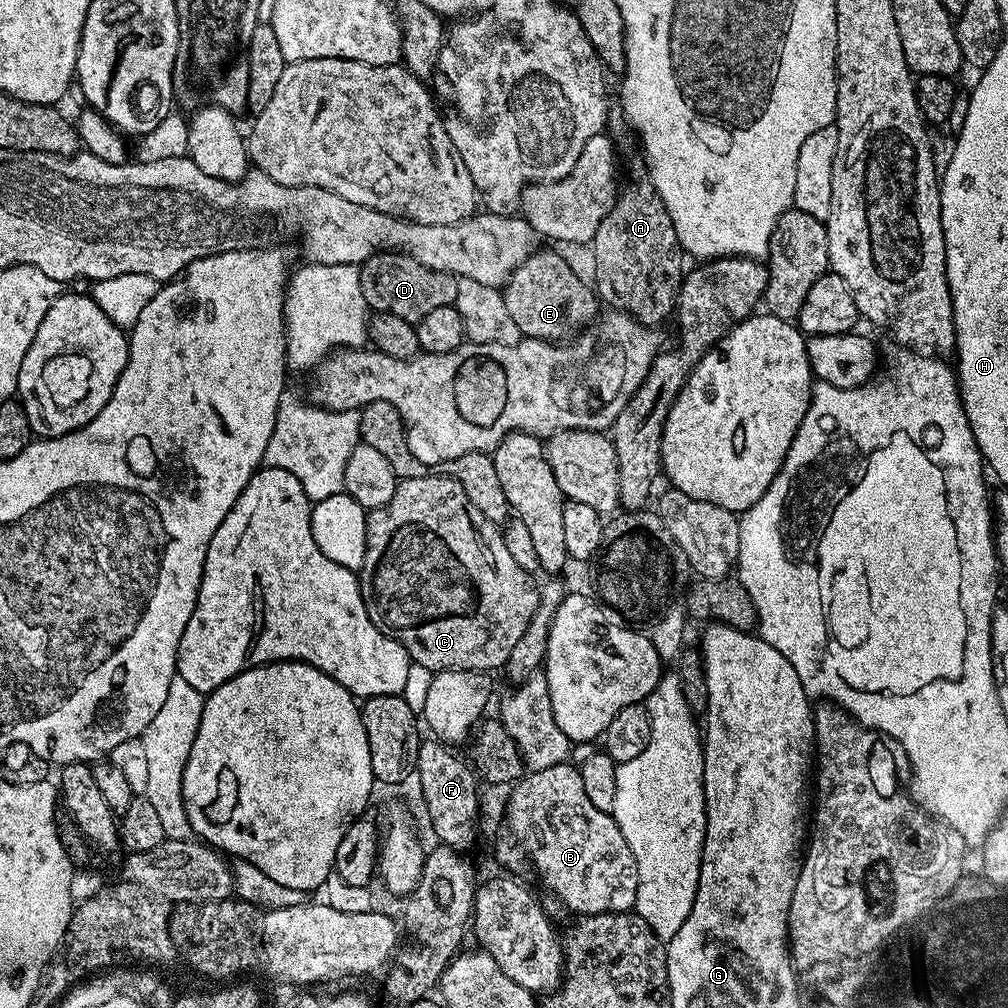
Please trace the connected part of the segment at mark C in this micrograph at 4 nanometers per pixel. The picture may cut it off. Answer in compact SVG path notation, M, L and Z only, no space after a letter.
M429 474L422 478L410 478L409 480L400 480L394 490L394 498L386 502L386 506L378 506L368 512L368 521L366 522L366 558L364 565L360 567L358 579L360 581L360 593L366 606L366 614L370 614L370 622L382 630L390 638L394 638L402 644L408 651L409 657L413 664L426 666L432 673L438 672L483 672L491 673L491 668L503 669L510 658L510 652L518 643L518 638L525 634L527 626L530 624L534 612L538 609L540 589L534 579L533 573L522 570L518 562L514 562L510 550L506 550L504 533L497 525L492 524L466 498L466 490L454 479L447 474Z

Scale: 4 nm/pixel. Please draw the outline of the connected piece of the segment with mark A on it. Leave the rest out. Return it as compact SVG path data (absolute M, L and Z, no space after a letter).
M651 183L632 184L621 191L616 198L616 205L598 222L598 230L590 241L592 256L596 259L596 280L594 288L599 299L609 305L609 309L633 316L640 324L660 326L664 319L673 315L676 295L680 293L680 283L684 281L686 253L680 247L678 234L674 234L674 222L662 202L662 198Z

